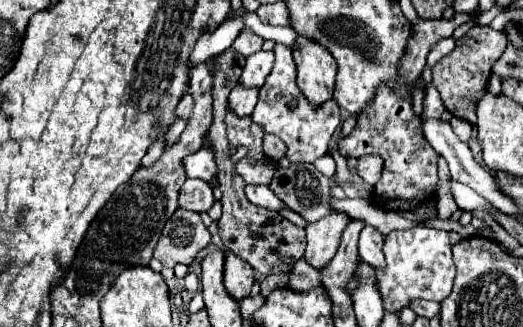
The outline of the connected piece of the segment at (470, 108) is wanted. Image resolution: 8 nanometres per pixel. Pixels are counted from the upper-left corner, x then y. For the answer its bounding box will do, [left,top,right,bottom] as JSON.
[433,25,507,125]

